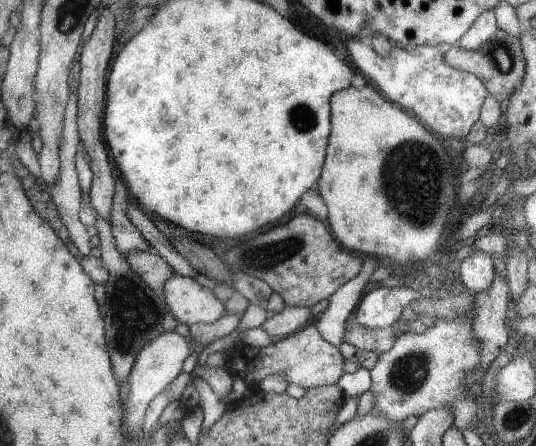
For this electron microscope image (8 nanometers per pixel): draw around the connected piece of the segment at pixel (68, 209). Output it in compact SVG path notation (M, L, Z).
M70 93L68 96L68 104L64 111L63 125L62 125L62 136L60 141L60 174L55 183L52 183L47 187L47 191L50 195L49 199L57 207L57 211L60 218L65 224L66 230L70 240L74 243L79 256L85 257L90 254L92 249L89 243L89 233L87 232L87 226L79 220L79 211L82 208L82 185L78 176L78 171L75 165L75 156L81 147L82 141L78 134L78 94Z

